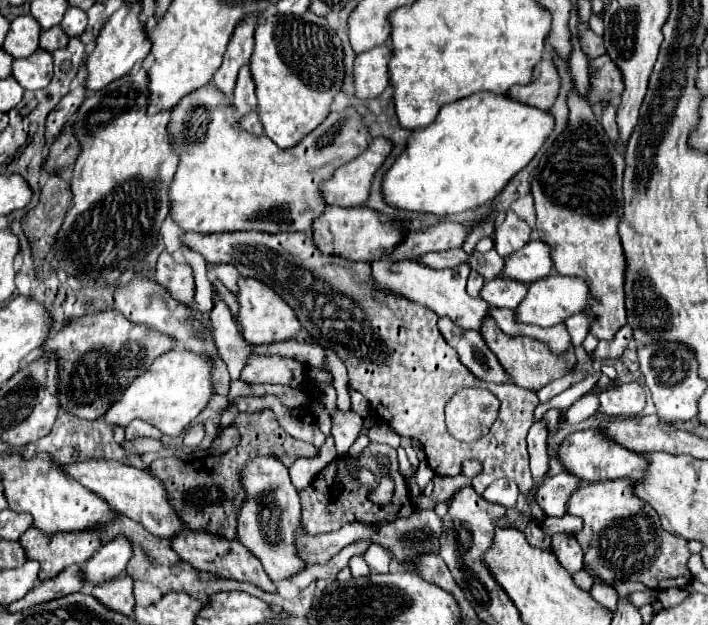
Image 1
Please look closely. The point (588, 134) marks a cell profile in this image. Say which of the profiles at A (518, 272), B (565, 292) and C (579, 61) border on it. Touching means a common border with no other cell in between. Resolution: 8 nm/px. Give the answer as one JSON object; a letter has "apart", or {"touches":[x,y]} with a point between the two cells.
{"A":{"touches":[549,247]},"B":{"touches":[584,282]},"C":{"touches":[579,92]}}

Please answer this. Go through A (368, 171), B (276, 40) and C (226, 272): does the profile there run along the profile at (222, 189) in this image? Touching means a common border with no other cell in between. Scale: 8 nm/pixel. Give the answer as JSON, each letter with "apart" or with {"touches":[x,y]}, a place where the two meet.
{"A":{"touches":[336,169]},"B":{"touches":[298,141]},"C":"apart"}

